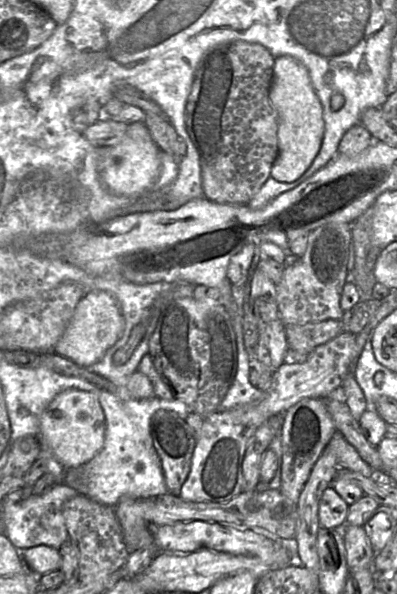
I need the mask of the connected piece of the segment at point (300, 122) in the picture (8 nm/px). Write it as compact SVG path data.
M288 55L275 58L268 97L278 115L278 154L270 176L279 182L293 182L311 165L320 148L324 132L322 106L307 68Z

